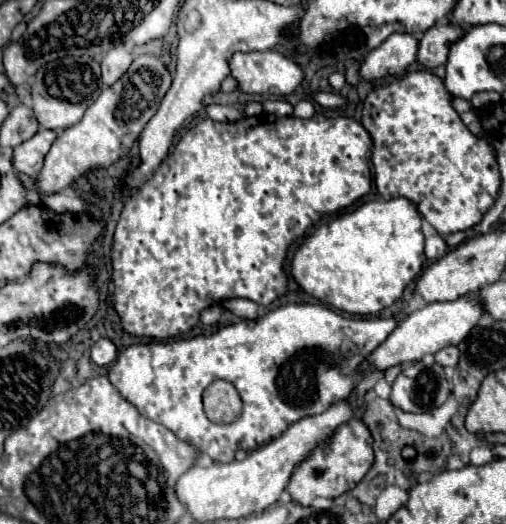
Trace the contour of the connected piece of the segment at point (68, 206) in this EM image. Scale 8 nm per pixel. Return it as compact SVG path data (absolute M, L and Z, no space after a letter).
M55 192L55 194L45 194L43 204L45 204L45 206L49 206L51 210L55 210L57 214L63 214L63 212L83 212L83 210L89 210L83 198L79 198L79 196L67 196L67 194L61 194L61 192Z

